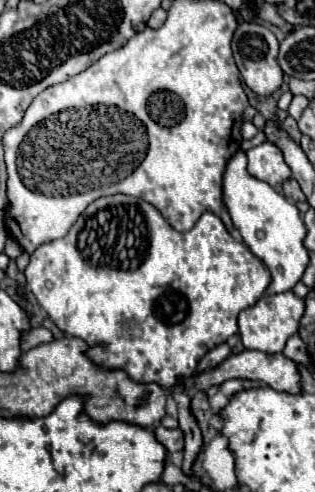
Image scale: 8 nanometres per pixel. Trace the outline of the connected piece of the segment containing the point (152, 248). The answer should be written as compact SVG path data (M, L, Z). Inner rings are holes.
M115 194L115 196L105 196L105 198L97 198L95 202L91 202L85 212L77 218L77 222L71 226L71 230L67 232L67 236L47 242L43 246L39 246L33 254L31 254L31 262L25 270L25 278L27 278L27 286L29 290L35 294L37 302L41 304L41 308L49 314L49 318L55 322L57 328L61 328L65 334L81 338L87 344L87 358L91 358L97 366L107 368L107 370L123 370L133 382L155 382L163 388L167 388L171 392L171 396L177 400L179 404L179 428L185 434L185 458L183 458L183 472L191 474L191 464L197 458L199 452L199 444L201 444L201 436L199 436L199 426L195 422L195 418L191 416L187 404L189 404L189 394L183 392L183 388L179 386L179 376L191 376L197 368L199 358L203 358L207 354L207 350L215 348L217 344L225 342L231 334L235 334L239 328L235 324L235 316L243 310L249 308L251 304L255 304L259 300L259 296L263 296L263 292L267 290L269 282L271 282L271 274L267 270L267 266L243 244L243 242L235 242L231 238L231 234L225 230L223 222L207 212L199 218L199 222L189 230L189 232L177 232L169 226L169 222L161 216L161 212L157 208L153 208L151 204L147 204L141 198L133 198L133 196L123 196L123 194Z

